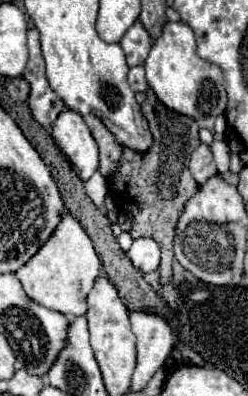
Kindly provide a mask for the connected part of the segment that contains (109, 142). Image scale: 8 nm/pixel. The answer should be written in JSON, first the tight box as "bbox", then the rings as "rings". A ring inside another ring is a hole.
{"bbox":[85,114,121,180],"rings":[[[87,114],[85,124],[89,126],[89,130],[99,146],[99,172],[109,180],[109,176],[113,176],[113,172],[117,170],[117,164],[121,158],[121,146],[117,146],[115,136],[103,126],[103,122],[97,116]]]}

